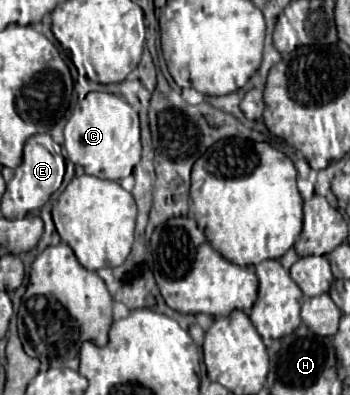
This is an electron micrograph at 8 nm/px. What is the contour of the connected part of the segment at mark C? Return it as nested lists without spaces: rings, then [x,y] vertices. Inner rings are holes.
[[[90,92],[72,112],[64,128],[64,150],[68,160],[82,166],[86,174],[106,180],[122,180],[140,162],[140,128],[132,128],[134,110],[124,98],[110,92]]]

